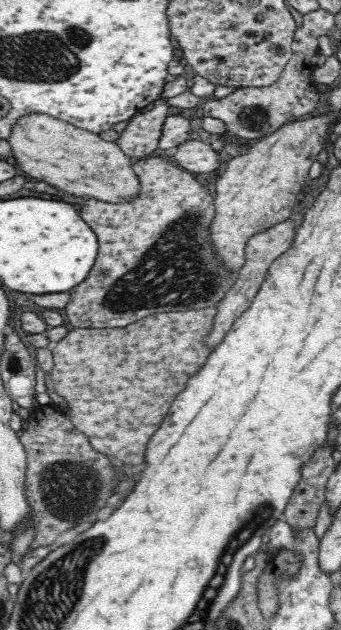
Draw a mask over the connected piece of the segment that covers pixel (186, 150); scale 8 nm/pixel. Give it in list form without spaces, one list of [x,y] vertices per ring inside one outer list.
[[[192,135],[176,146],[171,161],[190,173],[204,173],[214,170],[216,165],[219,165],[219,159],[220,155],[216,157],[216,152],[206,140],[203,141]]]

